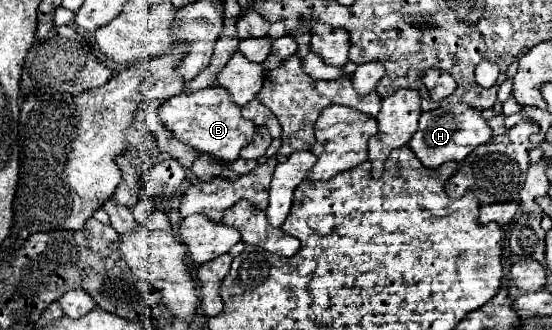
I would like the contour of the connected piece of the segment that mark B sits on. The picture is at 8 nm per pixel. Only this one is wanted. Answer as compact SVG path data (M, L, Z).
M212 86L194 94L172 96L160 106L158 116L164 128L170 130L176 140L202 154L208 154L214 162L234 162L240 150L250 144L256 130L252 120L242 118L240 108L234 106L228 90L222 90L220 86Z

